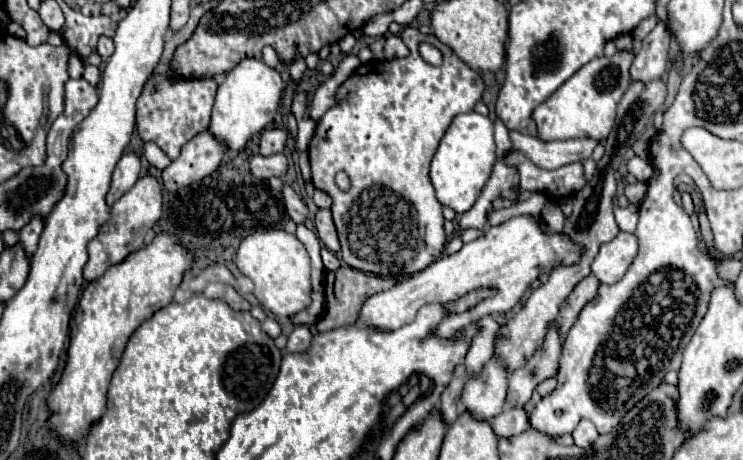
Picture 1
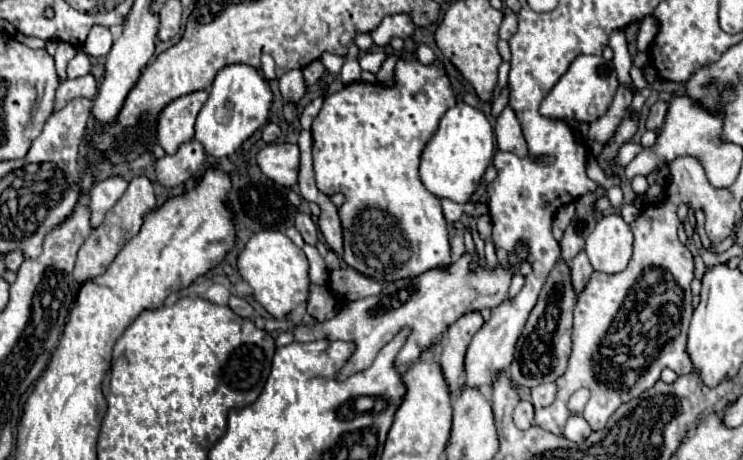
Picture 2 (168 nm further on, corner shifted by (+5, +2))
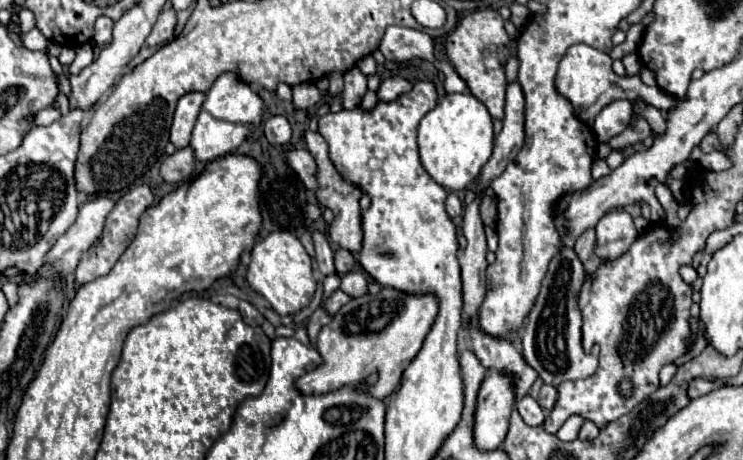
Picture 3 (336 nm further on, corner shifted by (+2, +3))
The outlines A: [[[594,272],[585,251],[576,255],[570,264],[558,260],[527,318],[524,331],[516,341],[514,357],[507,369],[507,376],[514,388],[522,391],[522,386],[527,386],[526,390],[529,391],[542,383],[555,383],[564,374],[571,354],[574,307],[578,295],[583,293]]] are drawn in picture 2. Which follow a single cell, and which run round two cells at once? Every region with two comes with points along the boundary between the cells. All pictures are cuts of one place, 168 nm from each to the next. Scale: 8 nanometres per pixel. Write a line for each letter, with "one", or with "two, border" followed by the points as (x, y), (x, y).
A: two, border (569, 264), (570, 283), (577, 296)

